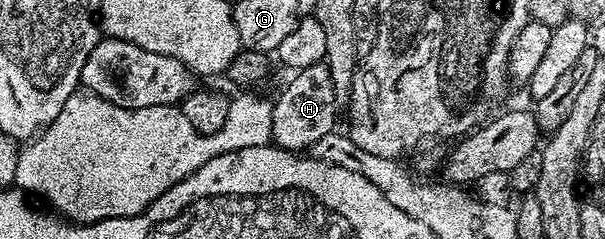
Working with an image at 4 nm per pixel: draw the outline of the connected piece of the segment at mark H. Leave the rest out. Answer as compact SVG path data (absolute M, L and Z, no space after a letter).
M324 62L308 66L291 76L294 77L291 78L290 85L279 94L278 100L273 101L270 138L277 147L302 154L310 150L306 148L320 143L333 130L338 116L334 113L336 105L332 90L332 74Z

